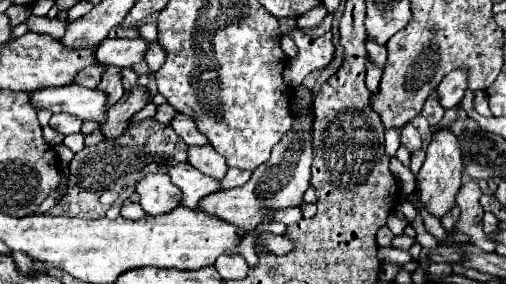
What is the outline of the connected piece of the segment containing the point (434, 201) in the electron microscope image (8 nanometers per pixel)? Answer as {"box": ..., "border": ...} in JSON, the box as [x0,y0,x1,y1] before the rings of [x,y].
{"box":[418,128,462,218],"border":[[[440,128],[432,134],[432,142],[426,150],[426,160],[418,172],[418,190],[420,190],[420,200],[424,202],[426,210],[434,214],[436,218],[444,216],[454,204],[456,204],[456,194],[462,186],[462,152],[460,152],[460,142],[450,128]]]}

